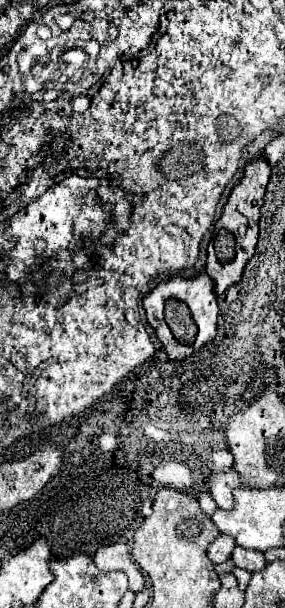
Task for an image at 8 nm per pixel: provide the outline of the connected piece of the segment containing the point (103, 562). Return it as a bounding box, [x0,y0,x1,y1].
[93,538,145,592]

